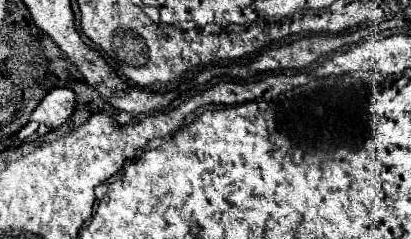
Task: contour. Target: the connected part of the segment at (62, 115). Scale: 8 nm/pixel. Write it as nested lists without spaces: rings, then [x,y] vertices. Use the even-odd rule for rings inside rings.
[[[50,90],[38,108],[32,112],[32,118],[40,124],[38,136],[48,134],[50,130],[56,130],[62,126],[74,112],[76,106],[76,94],[72,90]]]

